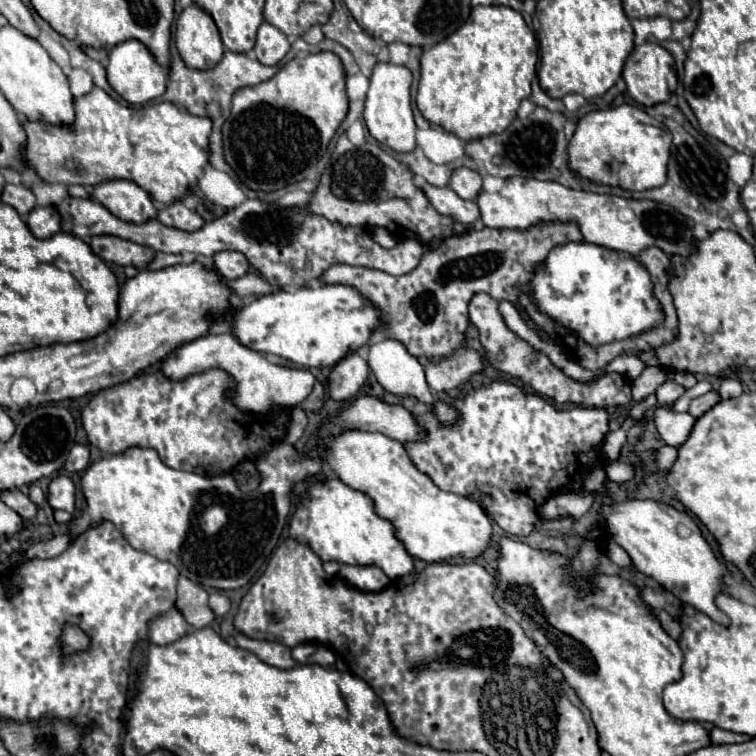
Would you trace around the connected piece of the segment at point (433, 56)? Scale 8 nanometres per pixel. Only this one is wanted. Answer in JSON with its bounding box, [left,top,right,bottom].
[417,6,537,140]

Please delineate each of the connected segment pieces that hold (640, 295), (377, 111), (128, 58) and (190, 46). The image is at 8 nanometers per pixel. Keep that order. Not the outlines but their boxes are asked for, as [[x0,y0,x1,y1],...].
[[533,242,663,346],[365,64,417,152],[107,40,167,104],[175,4,225,70]]

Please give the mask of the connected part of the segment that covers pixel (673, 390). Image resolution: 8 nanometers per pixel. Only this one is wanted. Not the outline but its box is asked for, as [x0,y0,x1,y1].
[657,380,685,408]

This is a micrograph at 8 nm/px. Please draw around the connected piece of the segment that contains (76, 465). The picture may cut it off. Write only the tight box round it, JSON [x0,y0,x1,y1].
[65,444,89,472]

